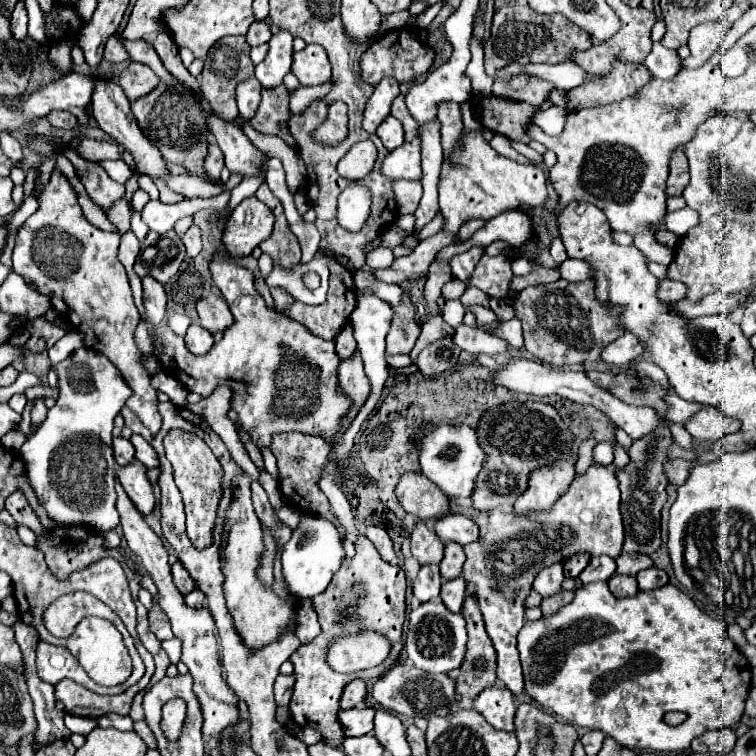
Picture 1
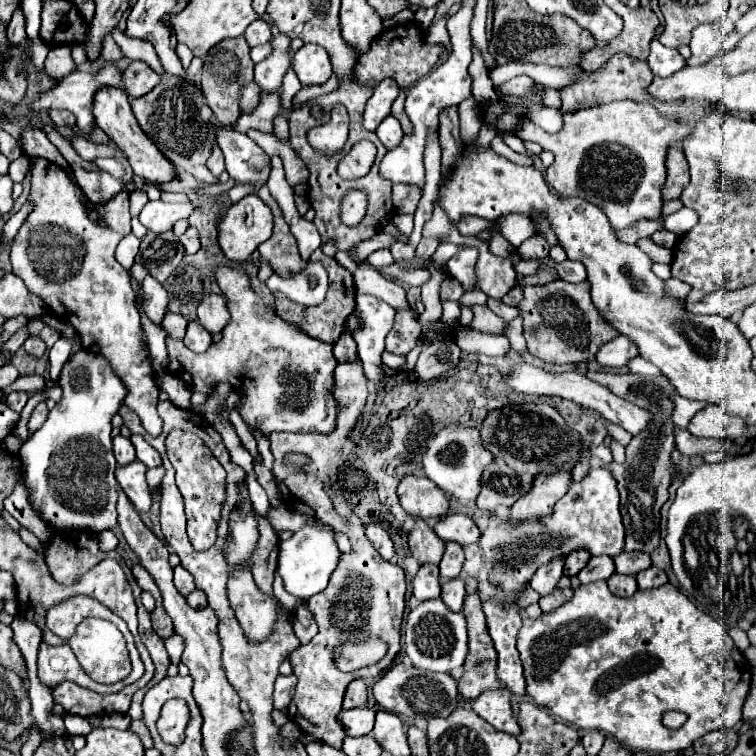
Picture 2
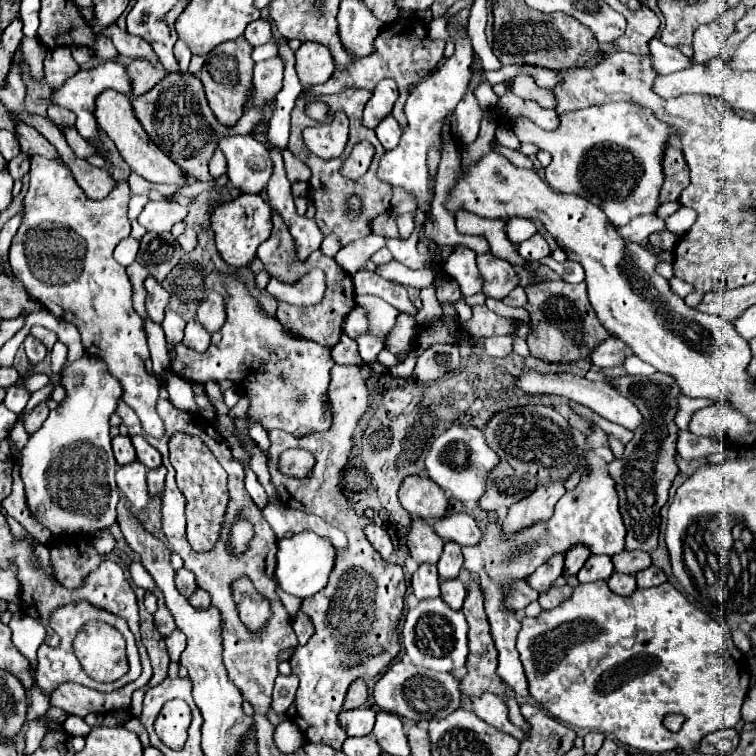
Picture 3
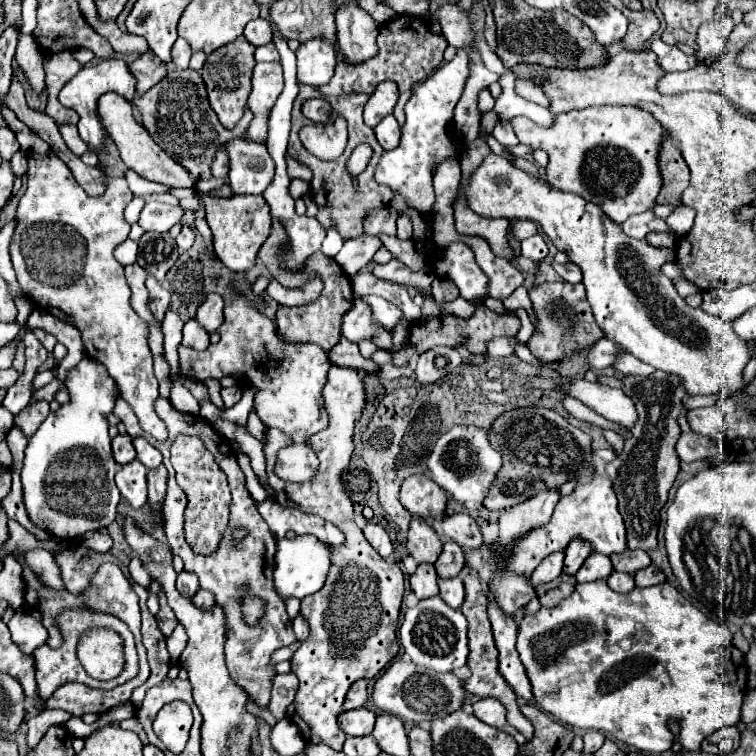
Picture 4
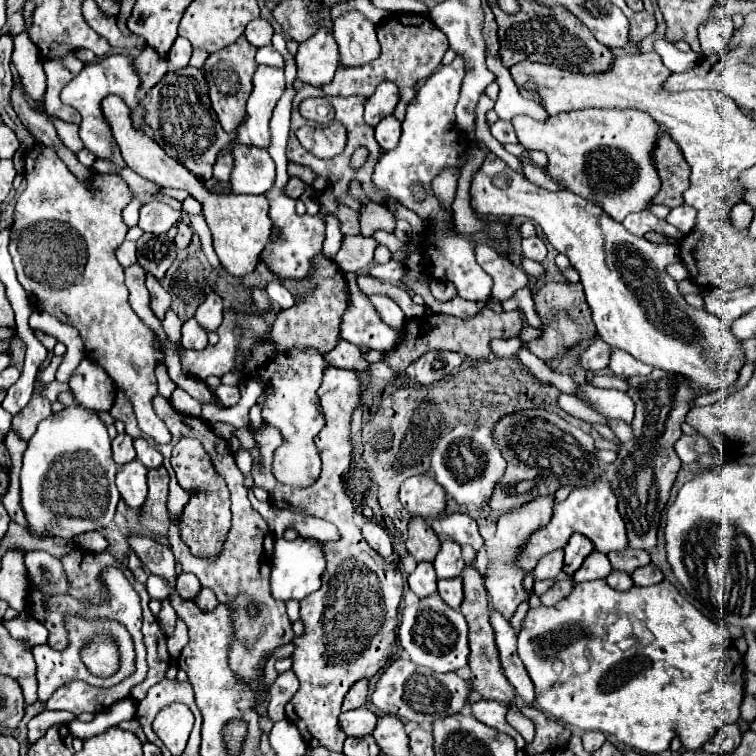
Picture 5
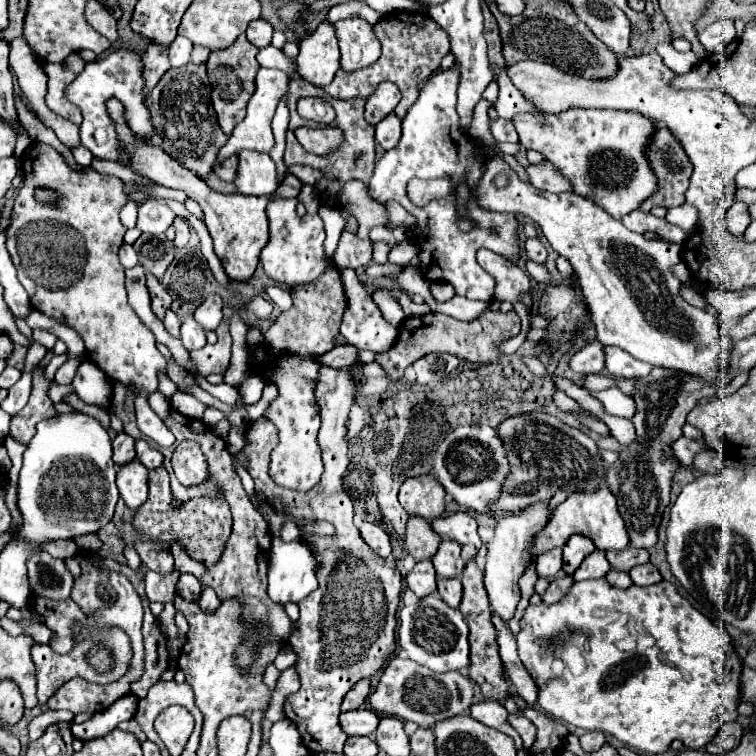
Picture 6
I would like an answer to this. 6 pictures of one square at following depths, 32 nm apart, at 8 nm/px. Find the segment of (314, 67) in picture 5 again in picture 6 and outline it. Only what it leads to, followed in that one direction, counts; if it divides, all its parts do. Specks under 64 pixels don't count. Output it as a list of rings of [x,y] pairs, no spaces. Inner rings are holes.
[[[328,20],[318,24],[318,28],[300,42],[296,64],[302,80],[314,86],[326,86],[332,82],[336,70],[340,68],[340,50],[334,26]]]

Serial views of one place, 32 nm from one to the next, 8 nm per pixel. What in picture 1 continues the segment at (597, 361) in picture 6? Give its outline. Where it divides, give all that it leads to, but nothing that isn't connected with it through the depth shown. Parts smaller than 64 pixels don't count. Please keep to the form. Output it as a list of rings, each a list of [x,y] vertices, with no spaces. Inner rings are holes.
[[[626,332],[624,336],[608,344],[608,348],[604,348],[602,360],[610,364],[630,364],[642,354],[644,354],[644,344],[640,342],[640,338],[634,336],[632,332]]]

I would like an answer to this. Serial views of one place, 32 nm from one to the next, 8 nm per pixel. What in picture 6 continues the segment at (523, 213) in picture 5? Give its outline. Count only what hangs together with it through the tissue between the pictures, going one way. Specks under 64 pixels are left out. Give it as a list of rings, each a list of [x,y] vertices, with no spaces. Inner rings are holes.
[[[488,154],[486,158],[484,174],[476,184],[476,202],[480,208],[490,210],[490,212],[528,216],[532,222],[536,222],[542,228],[550,246],[560,256],[568,258],[574,272],[578,274],[584,298],[592,314],[592,322],[598,332],[596,338],[602,344],[618,346],[642,362],[648,362],[652,366],[680,370],[680,372],[698,376],[700,380],[710,382],[710,384],[718,382],[726,386],[732,382],[728,356],[734,344],[730,336],[724,336],[724,342],[720,342],[718,318],[712,316],[708,310],[700,310],[684,302],[678,290],[680,280],[676,280],[670,272],[674,264],[682,262],[682,246],[662,242],[662,240],[646,240],[642,234],[630,232],[620,220],[614,220],[612,216],[608,216],[608,212],[604,212],[592,200],[586,200],[574,192],[550,194],[550,192],[538,190],[532,184],[520,180],[518,174],[496,154]]]

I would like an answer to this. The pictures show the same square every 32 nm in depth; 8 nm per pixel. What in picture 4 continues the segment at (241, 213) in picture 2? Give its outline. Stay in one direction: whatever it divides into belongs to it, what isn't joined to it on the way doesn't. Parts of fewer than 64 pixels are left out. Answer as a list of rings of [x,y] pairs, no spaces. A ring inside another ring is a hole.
[[[202,196],[206,204],[206,220],[214,234],[214,250],[218,258],[232,272],[246,272],[256,264],[260,246],[270,236],[272,218],[264,196],[234,196],[234,198],[210,198]]]

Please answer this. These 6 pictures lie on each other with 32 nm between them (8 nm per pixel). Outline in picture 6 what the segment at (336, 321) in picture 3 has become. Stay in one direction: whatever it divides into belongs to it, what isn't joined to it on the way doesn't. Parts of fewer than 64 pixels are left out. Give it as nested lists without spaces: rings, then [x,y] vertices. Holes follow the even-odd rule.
[[[326,268],[326,272],[316,282],[290,288],[290,294],[294,298],[294,306],[288,312],[282,312],[263,334],[265,345],[275,356],[287,353],[322,355],[332,350],[334,337],[339,333],[342,314],[346,310],[346,294],[340,268]]]

